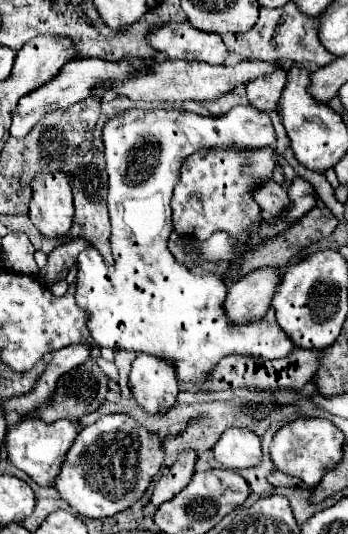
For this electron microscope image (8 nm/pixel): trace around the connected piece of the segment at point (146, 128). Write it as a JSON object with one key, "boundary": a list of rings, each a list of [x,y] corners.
{"boundary":[[[236,105],[226,115],[220,117],[202,117],[190,111],[166,111],[166,109],[128,109],[110,121],[102,129],[104,141],[104,159],[108,173],[108,211],[112,221],[112,253],[114,253],[114,271],[106,267],[102,255],[92,247],[80,253],[78,257],[78,277],[76,277],[76,303],[90,313],[88,329],[92,339],[100,347],[112,349],[130,349],[136,353],[146,353],[158,359],[166,359],[174,365],[176,377],[180,383],[192,383],[194,387],[206,381],[206,373],[218,365],[226,355],[240,353],[262,359],[278,359],[292,353],[294,343],[284,333],[278,323],[256,321],[250,325],[230,327],[222,311],[222,301],[226,297],[226,285],[218,275],[194,275],[190,269],[182,267],[166,247],[166,241],[172,233],[172,211],[170,197],[172,189],[178,183],[182,161],[204,149],[204,147],[266,147],[274,145],[276,133],[270,123],[270,117],[264,111],[254,109],[252,105]]]}

